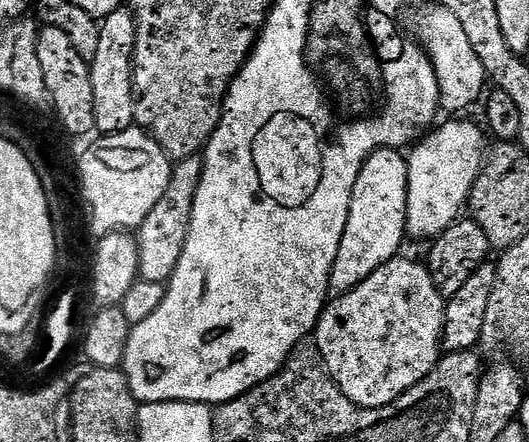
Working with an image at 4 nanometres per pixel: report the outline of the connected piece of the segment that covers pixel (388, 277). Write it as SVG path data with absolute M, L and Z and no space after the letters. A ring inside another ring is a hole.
M395 258L377 268L372 275L351 292L331 299L322 309L318 326L312 336L318 345L335 384L353 404L361 408L383 408L416 386L435 368L443 355L443 332L447 301L432 282L425 263Z

